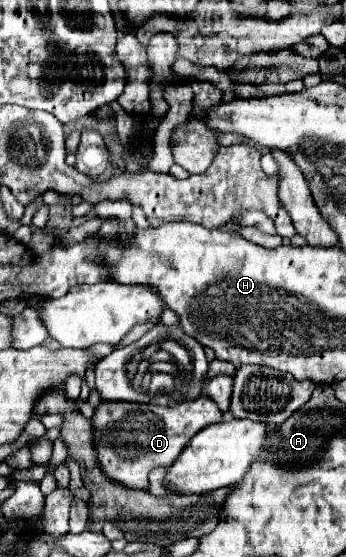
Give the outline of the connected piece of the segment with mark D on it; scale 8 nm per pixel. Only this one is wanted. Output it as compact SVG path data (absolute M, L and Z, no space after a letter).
M208 396L180 402L172 408L134 402L102 402L92 416L94 450L100 470L116 484L148 492L148 472L158 466L172 466L190 438L202 428L222 422L224 412Z

